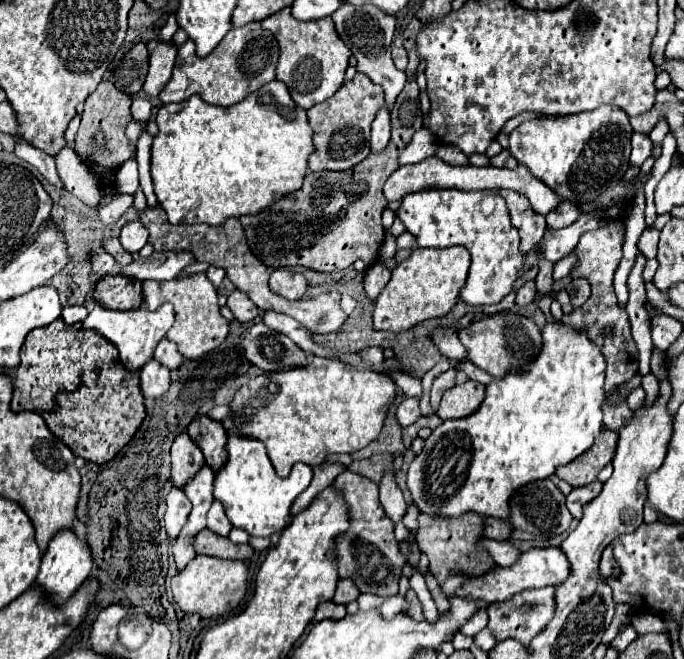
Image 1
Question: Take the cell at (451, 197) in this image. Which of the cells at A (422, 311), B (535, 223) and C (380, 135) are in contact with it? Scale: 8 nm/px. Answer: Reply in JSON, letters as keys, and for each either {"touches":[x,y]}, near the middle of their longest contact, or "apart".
{"A":{"touches":[463,248]},"B":{"touches":[512,222]},"C":"apart"}

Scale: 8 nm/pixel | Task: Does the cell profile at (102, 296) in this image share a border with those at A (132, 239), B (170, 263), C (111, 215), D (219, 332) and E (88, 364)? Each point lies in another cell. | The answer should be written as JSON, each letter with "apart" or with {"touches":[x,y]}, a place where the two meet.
{"A":"apart","B":{"touches":[129,277]},"C":"apart","D":{"touches":[142,293]},"E":"apart"}

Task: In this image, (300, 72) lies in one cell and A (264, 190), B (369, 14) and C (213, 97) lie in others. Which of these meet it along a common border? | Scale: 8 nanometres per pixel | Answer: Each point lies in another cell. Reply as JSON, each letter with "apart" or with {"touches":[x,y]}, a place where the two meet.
{"A":{"touches":[290,94]},"B":{"touches":[339,37]},"C":{"touches":[278,46]}}

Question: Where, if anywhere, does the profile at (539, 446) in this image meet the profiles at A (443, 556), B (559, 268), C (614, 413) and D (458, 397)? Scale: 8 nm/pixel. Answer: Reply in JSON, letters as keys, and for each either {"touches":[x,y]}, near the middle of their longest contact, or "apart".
{"A":{"touches":[453,517]},"B":"apart","C":{"touches":[602,414]},"D":{"touches":[471,413]}}

